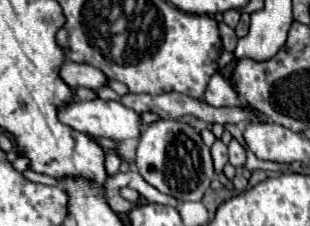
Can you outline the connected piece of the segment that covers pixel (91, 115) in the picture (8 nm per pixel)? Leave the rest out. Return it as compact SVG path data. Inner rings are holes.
M91 99L91 101L71 101L69 105L57 107L59 121L73 127L75 131L87 133L91 137L107 137L113 141L123 139L135 139L139 135L139 115L133 109L123 107L119 101L103 101L103 99Z

